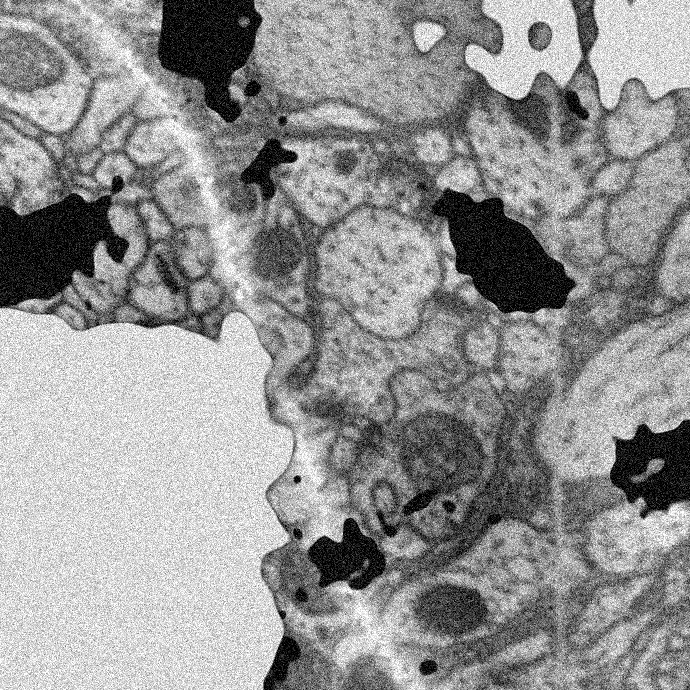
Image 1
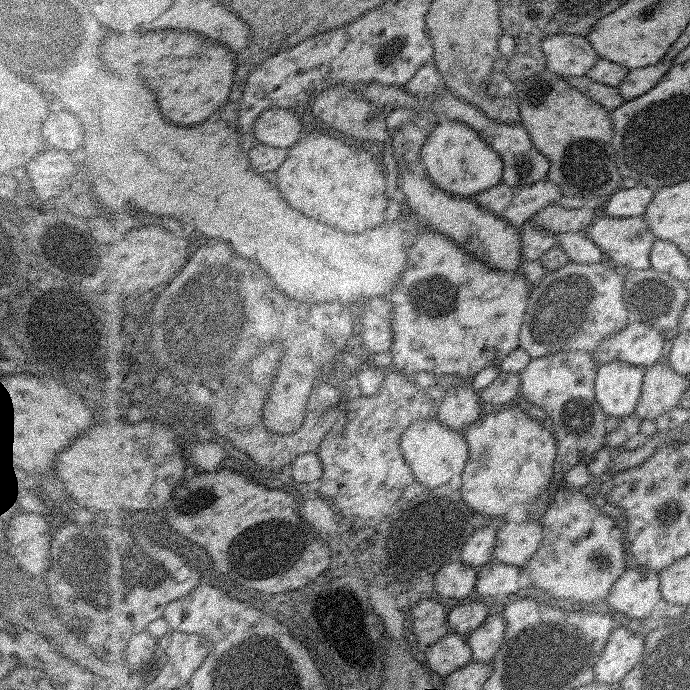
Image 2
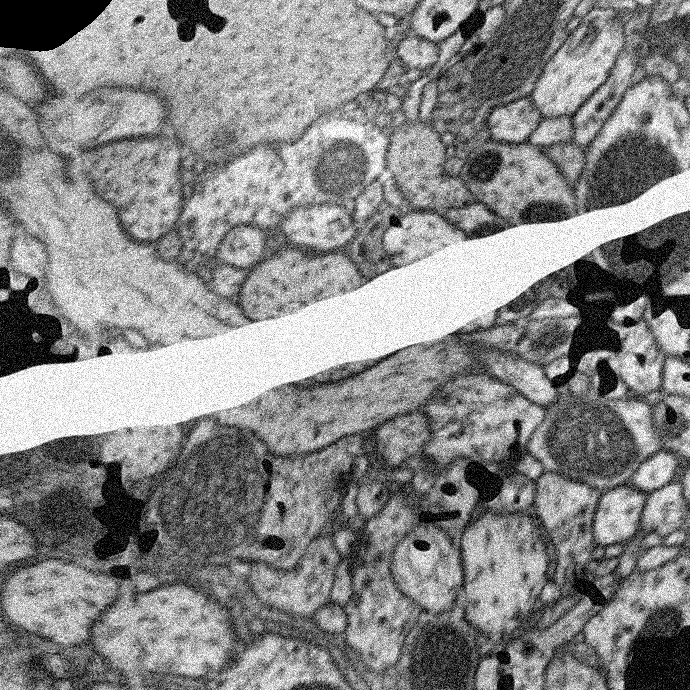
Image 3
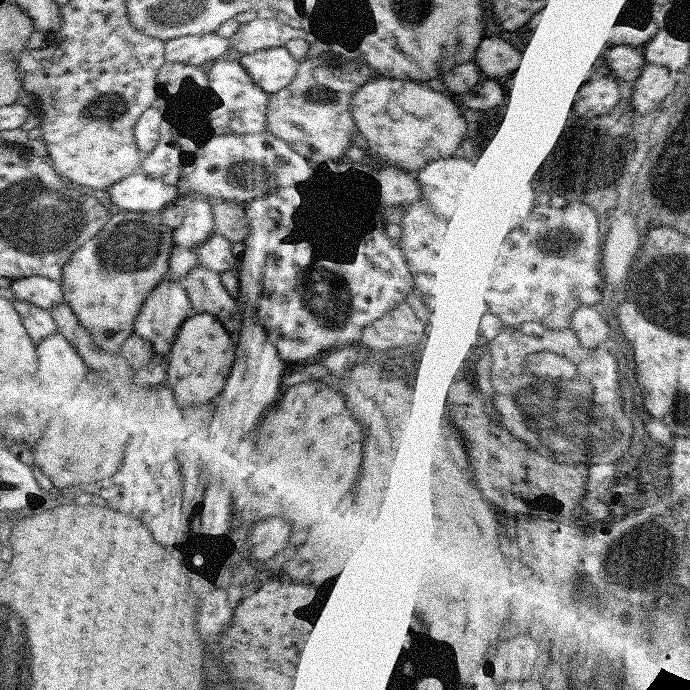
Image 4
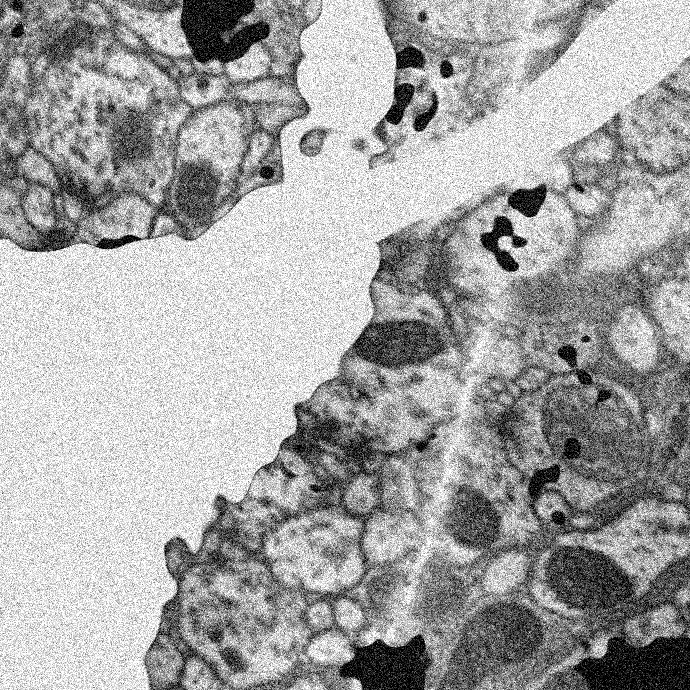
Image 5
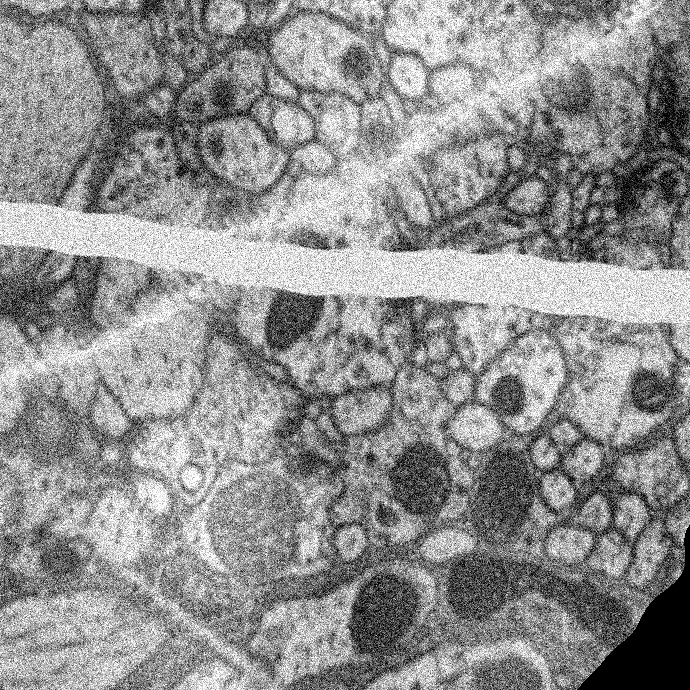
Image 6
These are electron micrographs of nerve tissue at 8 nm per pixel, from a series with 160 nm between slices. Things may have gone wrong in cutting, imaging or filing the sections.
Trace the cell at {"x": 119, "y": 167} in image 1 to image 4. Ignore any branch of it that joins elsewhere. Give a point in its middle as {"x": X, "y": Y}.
{"x": 45, "y": 292}

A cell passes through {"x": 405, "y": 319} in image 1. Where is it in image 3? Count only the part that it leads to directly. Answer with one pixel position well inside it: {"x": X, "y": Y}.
{"x": 290, "y": 295}

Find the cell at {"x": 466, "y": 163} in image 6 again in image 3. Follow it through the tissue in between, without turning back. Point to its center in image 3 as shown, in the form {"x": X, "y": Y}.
{"x": 658, "y": 470}

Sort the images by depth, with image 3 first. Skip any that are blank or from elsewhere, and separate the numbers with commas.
3, 2, 4, 5, 6, 1

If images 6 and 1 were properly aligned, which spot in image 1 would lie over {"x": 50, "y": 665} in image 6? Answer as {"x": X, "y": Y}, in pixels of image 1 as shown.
{"x": 676, "y": 383}

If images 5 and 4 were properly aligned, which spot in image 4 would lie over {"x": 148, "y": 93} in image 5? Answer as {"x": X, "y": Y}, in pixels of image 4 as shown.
{"x": 14, "y": 252}

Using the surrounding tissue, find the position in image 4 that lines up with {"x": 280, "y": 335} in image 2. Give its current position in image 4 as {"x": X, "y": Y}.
{"x": 496, "y": 403}

